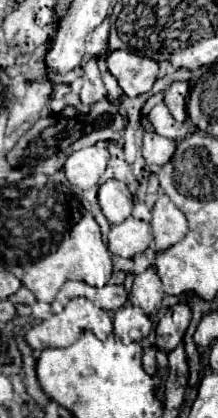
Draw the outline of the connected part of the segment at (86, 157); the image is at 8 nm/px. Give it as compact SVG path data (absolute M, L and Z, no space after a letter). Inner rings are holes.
M95 144L95 146L73 152L67 158L63 172L73 186L87 190L99 182L99 178L103 176L107 168L107 162L109 162L107 148L103 144Z

